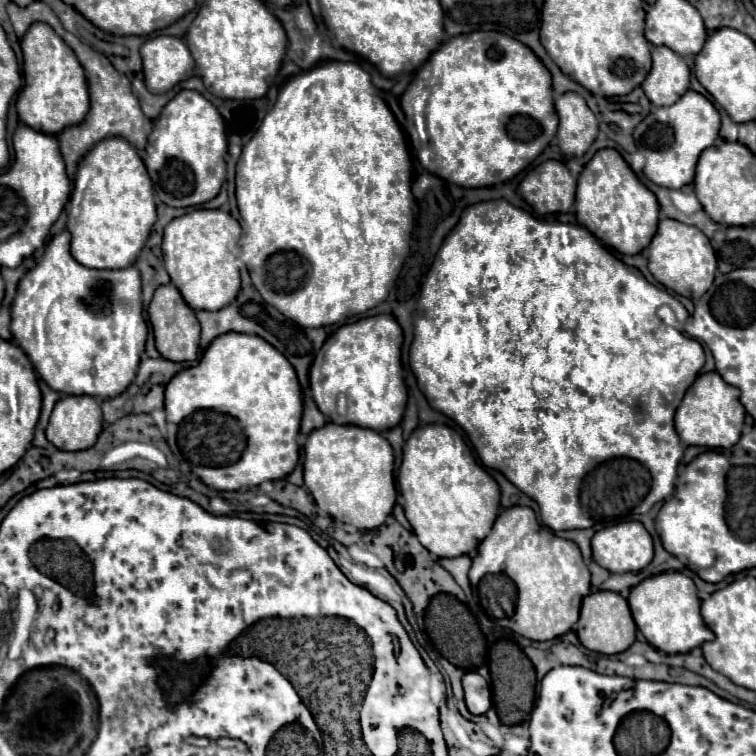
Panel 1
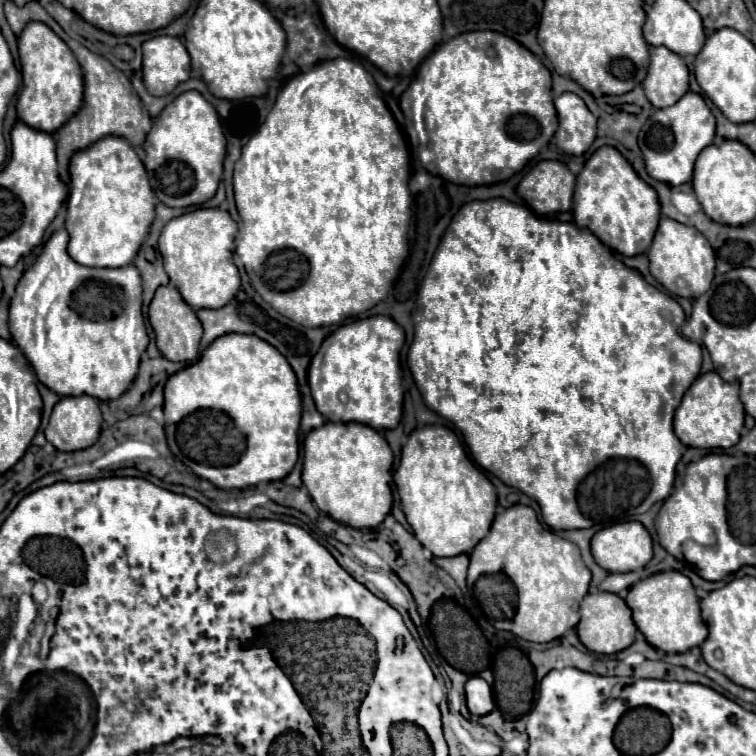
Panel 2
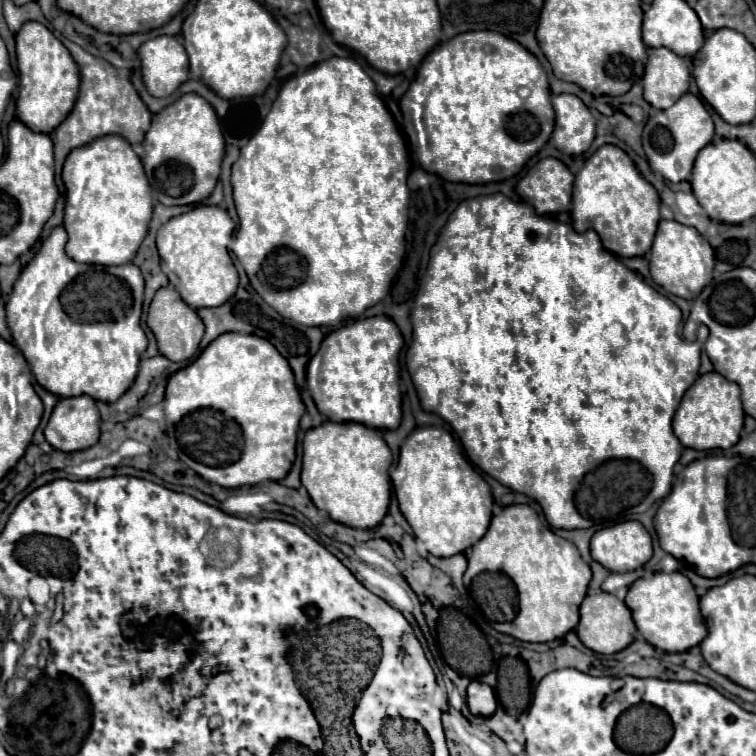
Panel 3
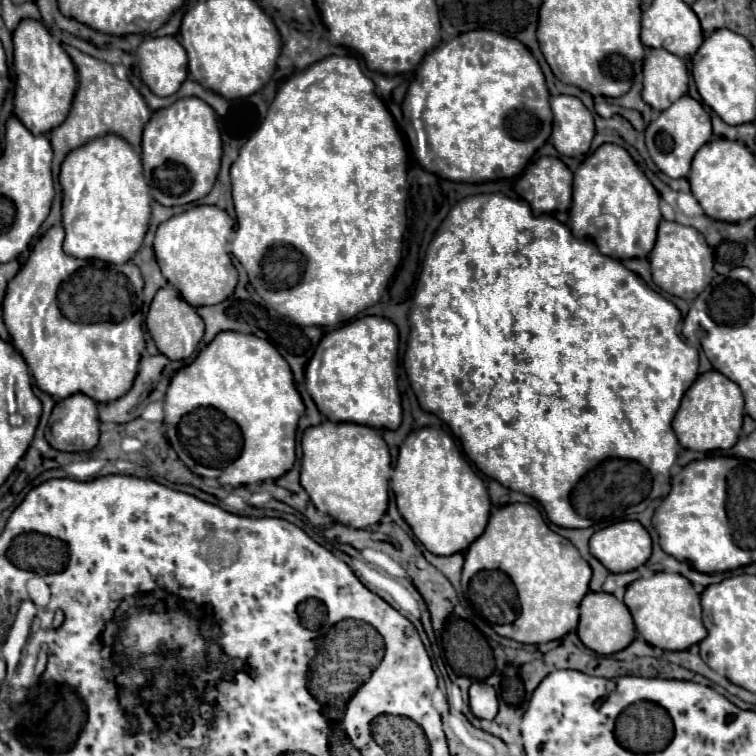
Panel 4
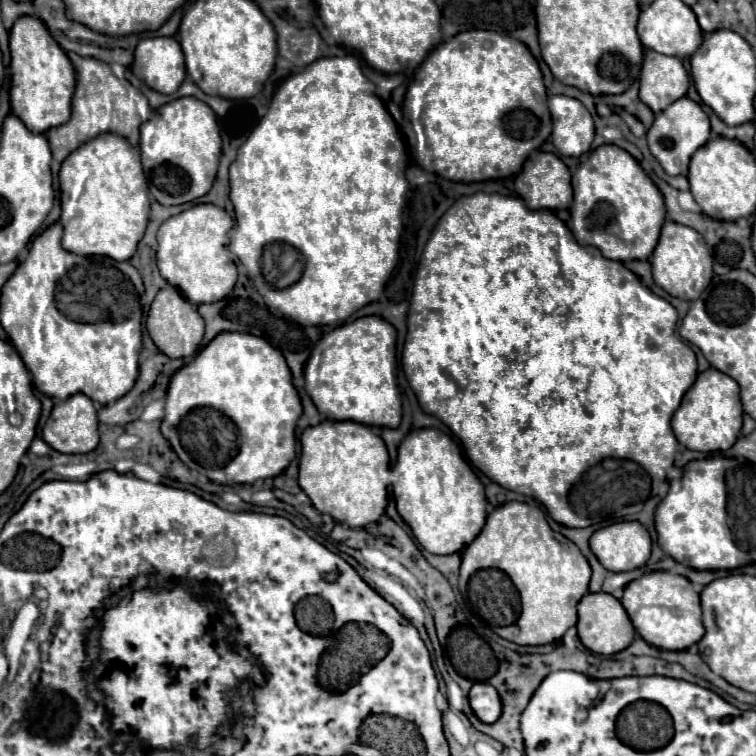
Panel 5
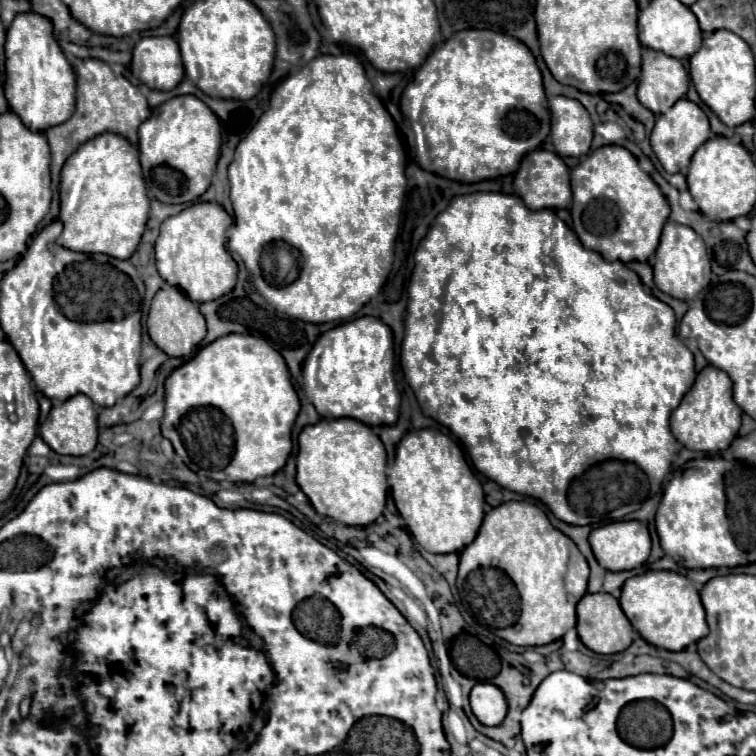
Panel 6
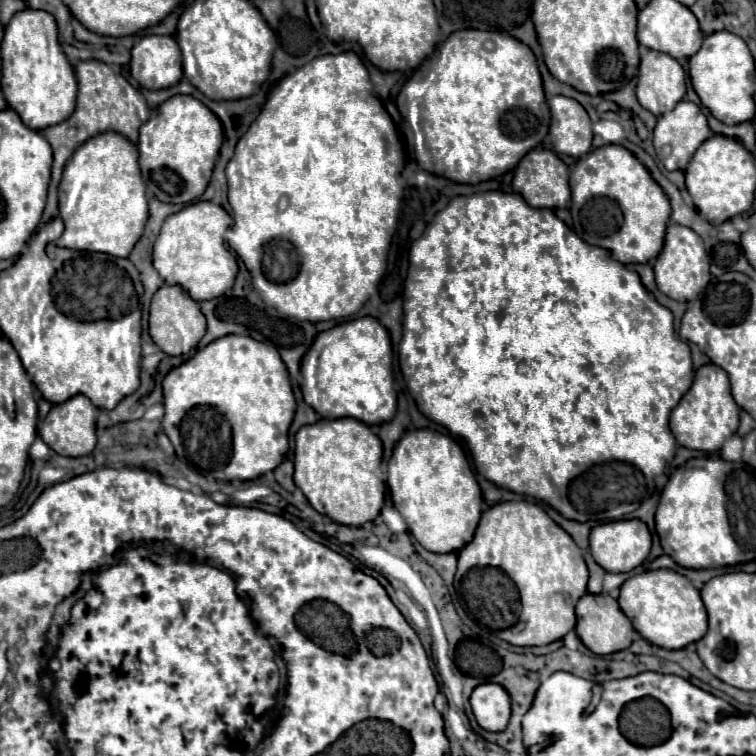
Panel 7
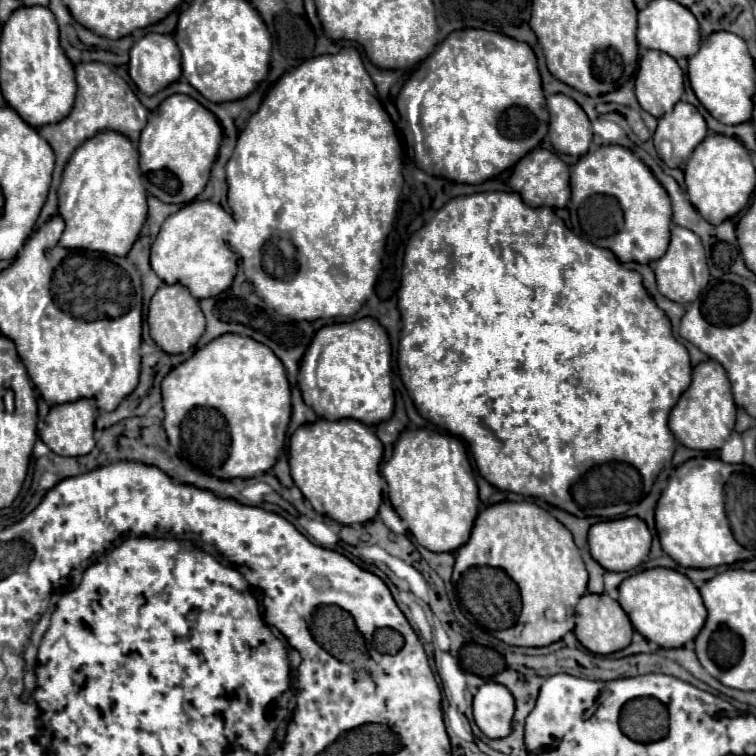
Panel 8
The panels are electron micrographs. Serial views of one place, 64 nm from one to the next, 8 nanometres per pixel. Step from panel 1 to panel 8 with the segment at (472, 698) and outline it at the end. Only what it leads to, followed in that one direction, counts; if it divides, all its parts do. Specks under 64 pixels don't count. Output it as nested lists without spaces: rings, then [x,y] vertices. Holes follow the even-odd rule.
[[[486,682],[474,694],[474,720],[488,738],[504,738],[512,730],[514,698],[498,682]]]

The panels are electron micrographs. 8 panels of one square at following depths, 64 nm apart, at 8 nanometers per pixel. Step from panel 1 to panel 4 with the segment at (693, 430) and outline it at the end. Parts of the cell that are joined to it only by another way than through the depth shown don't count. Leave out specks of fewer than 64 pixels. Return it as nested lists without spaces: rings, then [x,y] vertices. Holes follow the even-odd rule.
[[[710,370],[700,374],[692,388],[684,394],[684,400],[672,420],[672,428],[678,436],[678,442],[688,450],[708,452],[708,450],[728,450],[736,444],[742,430],[744,418],[744,400],[736,382],[728,380],[724,374]]]

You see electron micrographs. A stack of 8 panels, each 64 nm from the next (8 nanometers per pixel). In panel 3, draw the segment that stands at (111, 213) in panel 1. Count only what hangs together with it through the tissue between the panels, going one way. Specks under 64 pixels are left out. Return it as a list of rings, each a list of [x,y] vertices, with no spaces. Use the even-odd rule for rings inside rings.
[[[102,136],[102,140],[74,148],[64,162],[62,180],[66,186],[68,256],[82,264],[132,262],[152,218],[150,184],[132,146],[122,136]]]

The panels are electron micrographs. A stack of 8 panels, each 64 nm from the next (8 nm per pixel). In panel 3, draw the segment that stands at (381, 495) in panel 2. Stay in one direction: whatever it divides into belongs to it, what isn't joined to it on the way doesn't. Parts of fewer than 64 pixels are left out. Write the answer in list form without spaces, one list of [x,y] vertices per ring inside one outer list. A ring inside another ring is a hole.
[[[324,422],[304,436],[302,486],[318,510],[326,510],[334,522],[350,528],[374,528],[390,506],[390,464],[392,452],[382,434],[364,424]]]

